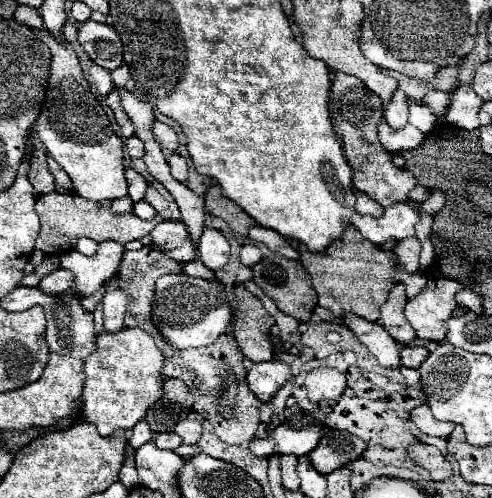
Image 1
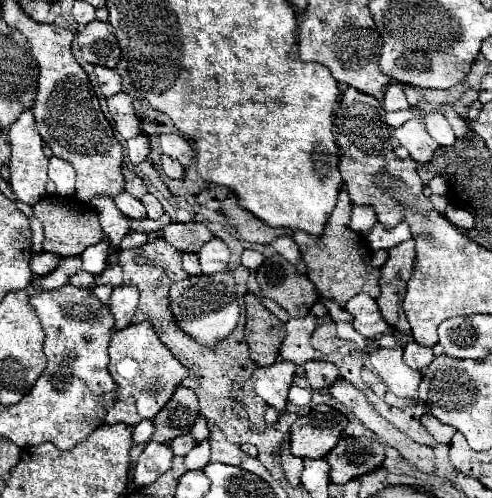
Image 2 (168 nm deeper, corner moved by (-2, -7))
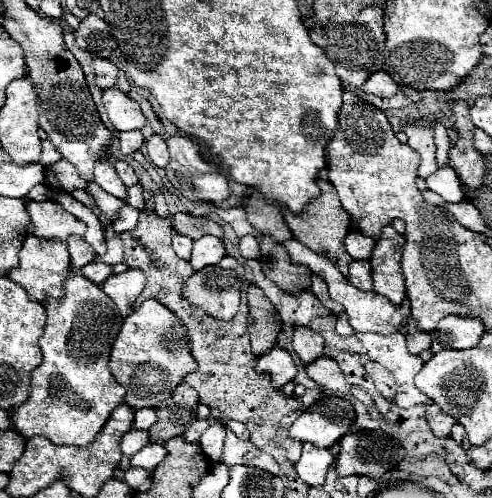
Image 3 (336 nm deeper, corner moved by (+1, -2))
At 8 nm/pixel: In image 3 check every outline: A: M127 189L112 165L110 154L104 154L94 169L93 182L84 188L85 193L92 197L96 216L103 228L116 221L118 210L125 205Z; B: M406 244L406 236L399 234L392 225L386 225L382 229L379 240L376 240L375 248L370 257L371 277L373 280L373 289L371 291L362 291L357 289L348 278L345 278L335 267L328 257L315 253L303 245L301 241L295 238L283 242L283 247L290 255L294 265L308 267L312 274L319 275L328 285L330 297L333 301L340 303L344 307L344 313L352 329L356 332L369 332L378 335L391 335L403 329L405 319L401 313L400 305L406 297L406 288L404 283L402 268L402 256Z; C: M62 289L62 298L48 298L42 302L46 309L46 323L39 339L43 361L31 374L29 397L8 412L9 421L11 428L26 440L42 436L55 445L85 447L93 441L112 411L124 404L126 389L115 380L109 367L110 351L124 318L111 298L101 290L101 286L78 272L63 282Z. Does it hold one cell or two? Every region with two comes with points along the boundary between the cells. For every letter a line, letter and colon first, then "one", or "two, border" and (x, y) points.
A: two, border (93, 182), (96, 182), (115, 197), (123, 200)
B: two, border (372, 290), (384, 295), (395, 306), (399, 307)
C: one

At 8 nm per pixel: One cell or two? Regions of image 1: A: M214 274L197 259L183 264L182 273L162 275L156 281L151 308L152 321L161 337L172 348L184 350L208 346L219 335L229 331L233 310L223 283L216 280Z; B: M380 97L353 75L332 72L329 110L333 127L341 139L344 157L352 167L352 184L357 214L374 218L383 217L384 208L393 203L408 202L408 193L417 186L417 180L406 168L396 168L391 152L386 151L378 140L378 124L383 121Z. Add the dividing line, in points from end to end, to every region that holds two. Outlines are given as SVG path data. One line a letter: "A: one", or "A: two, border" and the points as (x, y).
A: two, border (182, 272), (206, 280), (215, 280)
B: two, border (353, 188), (365, 192), (384, 207)

